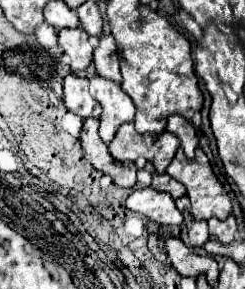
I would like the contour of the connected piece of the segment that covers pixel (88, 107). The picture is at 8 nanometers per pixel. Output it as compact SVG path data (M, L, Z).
M67 75L63 89L65 89L65 95L63 95L65 107L71 113L75 113L83 119L100 117L102 107L89 95L89 79L83 79L83 77L77 77L77 75Z

